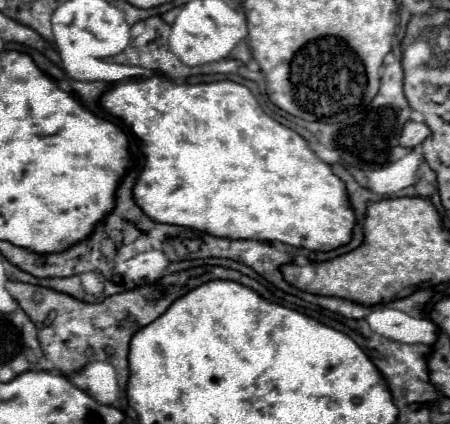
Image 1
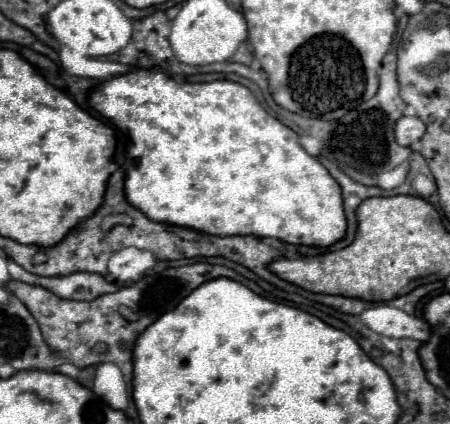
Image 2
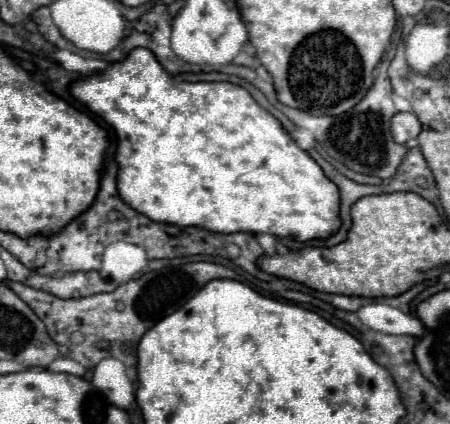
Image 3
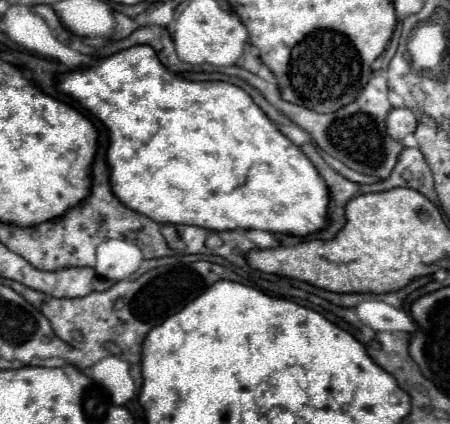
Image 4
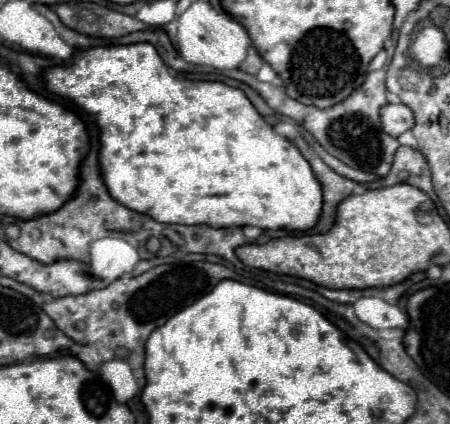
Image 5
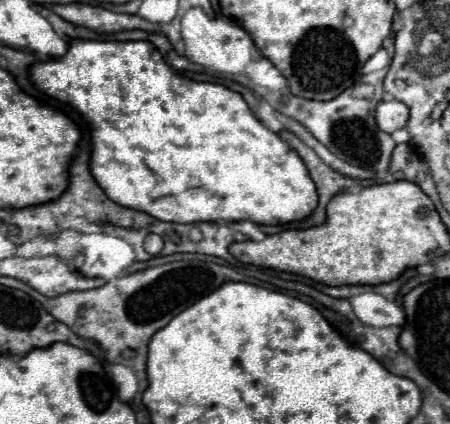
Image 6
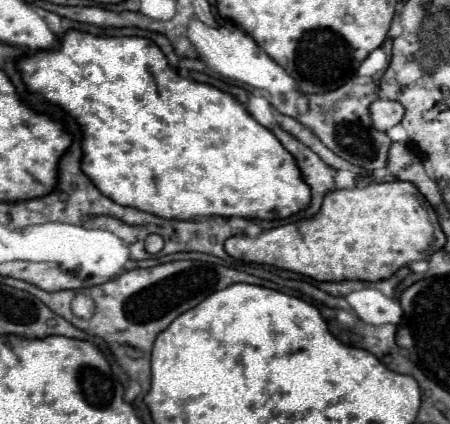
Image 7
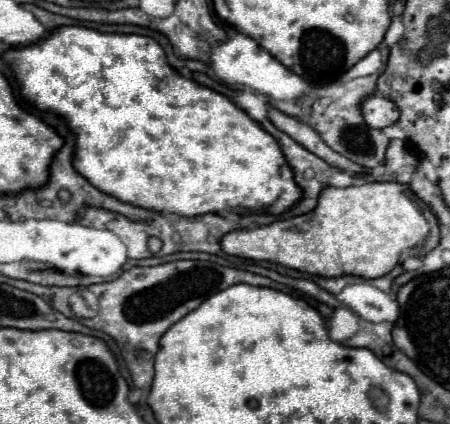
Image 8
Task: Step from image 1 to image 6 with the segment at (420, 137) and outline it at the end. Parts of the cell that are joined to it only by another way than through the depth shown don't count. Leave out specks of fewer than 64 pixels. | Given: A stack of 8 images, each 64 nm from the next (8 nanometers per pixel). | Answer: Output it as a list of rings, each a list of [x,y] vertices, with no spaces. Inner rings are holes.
[[[392,100],[392,102],[380,102],[376,106],[376,126],[382,130],[382,132],[388,132],[392,134],[394,130],[406,126],[406,120],[408,120],[408,108],[398,102],[398,100]]]

